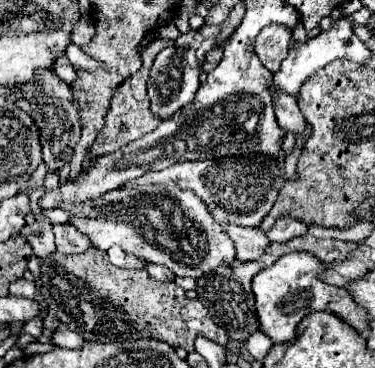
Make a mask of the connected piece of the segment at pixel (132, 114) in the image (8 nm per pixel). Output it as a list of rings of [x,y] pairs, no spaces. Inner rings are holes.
[[[155,39],[147,45],[143,53],[141,54],[142,68],[128,78],[128,82],[124,82],[116,92],[114,92],[114,98],[110,102],[110,110],[106,114],[106,126],[102,128],[102,136],[96,138],[96,144],[90,148],[90,154],[88,158],[84,160],[84,168],[92,164],[92,160],[96,160],[98,156],[104,156],[108,152],[114,152],[118,150],[120,146],[126,146],[128,142],[148,134],[150,130],[154,130],[162,120],[160,118],[154,118],[152,110],[150,110],[150,98],[148,98],[148,78],[150,78],[150,66],[154,62],[157,54],[168,46],[174,45],[172,39]]]

